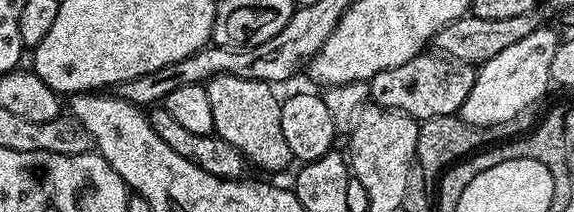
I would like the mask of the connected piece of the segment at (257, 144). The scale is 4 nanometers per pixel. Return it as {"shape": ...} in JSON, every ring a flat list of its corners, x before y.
{"shape":[[221,74,205,83,205,88,212,106,213,133,228,140,228,144,239,150,251,167,259,166,262,170,286,170,292,165,295,159,280,128,282,103,279,95,274,95,275,87,271,83]]}

